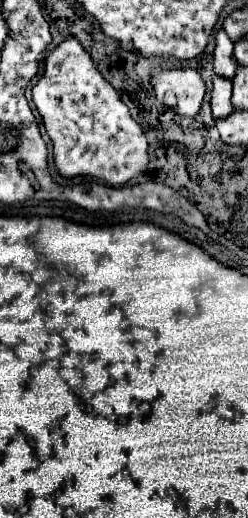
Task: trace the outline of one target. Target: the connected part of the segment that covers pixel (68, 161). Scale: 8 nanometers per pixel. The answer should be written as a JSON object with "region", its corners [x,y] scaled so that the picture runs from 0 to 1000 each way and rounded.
{"region":[[[298,69],[194,97],[177,143],[129,170],[129,193],[218,278],[218,320],[250,344],[371,340],[444,359],[492,359],[597,328],[605,301],[581,255]]]}

